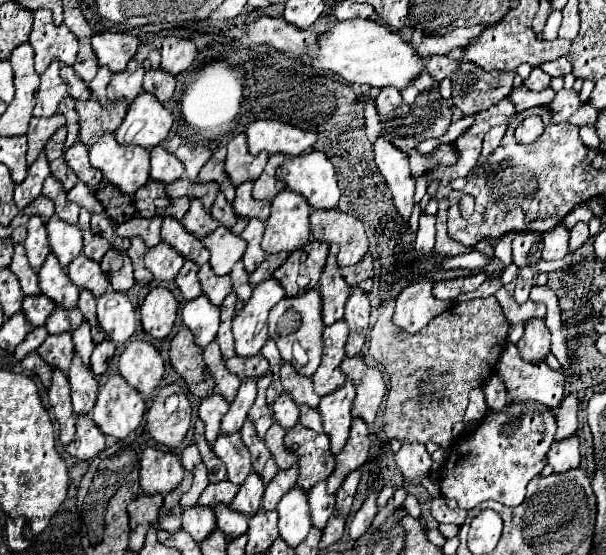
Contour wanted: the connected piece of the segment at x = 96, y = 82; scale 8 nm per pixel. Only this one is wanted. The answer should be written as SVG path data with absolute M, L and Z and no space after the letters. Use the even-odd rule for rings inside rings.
M99 68L99 74L89 82L89 90L93 92L93 98L99 100L103 106L107 104L107 84L111 80L111 72L107 68Z

